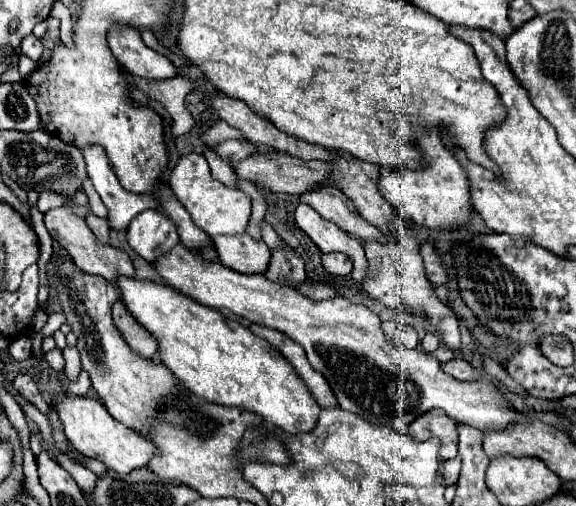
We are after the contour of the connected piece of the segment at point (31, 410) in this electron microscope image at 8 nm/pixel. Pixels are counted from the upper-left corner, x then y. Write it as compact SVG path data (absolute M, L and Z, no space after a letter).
M20 397L16 398L16 401L21 406L23 412L28 416L28 418L32 418L36 424L38 424L38 428L40 428L40 432L42 432L42 438L44 438L44 442L52 448L52 438L50 438L50 426L48 426L48 418L41 413L38 408L32 403L22 399Z

